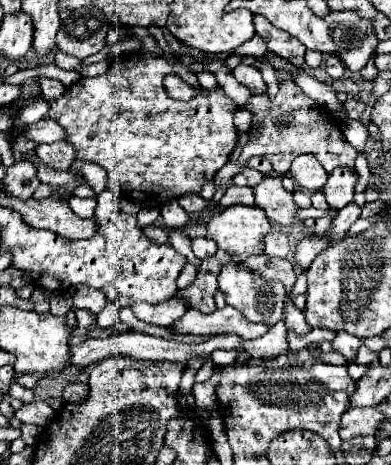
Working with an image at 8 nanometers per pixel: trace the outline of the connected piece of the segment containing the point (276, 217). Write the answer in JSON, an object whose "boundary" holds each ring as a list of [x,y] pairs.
{"boundary":[[[267,176],[259,186],[253,188],[253,194],[255,194],[255,204],[265,210],[267,218],[269,218],[275,226],[279,226],[279,228],[283,228],[283,230],[301,230],[301,228],[305,226],[303,222],[295,220],[295,212],[297,212],[299,208],[297,208],[295,202],[293,202],[293,194],[283,188],[281,176]]]}

